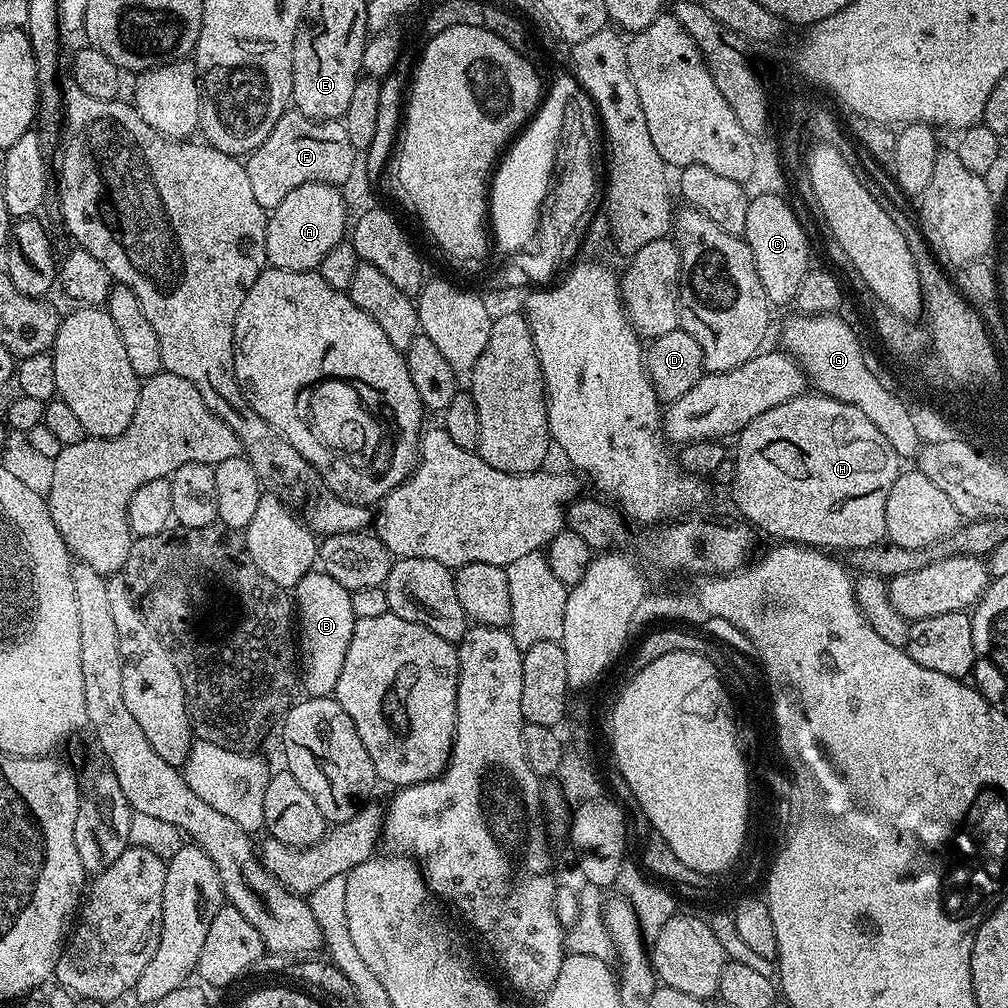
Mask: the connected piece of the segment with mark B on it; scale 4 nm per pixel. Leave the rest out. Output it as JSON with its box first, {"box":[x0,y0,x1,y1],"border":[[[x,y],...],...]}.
{"box":[294,570,357,696],"border":[[[323,570],[308,572],[294,589],[294,612],[298,617],[298,680],[308,696],[332,696],[338,674],[346,663],[346,649],[354,634],[357,619],[352,593],[342,582],[334,582]]]}

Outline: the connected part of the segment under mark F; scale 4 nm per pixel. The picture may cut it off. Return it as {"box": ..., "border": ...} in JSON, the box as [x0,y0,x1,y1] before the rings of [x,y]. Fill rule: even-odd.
{"box":[246,110,358,210],"border":[[[289,110],[282,114],[282,118],[278,118],[278,126],[274,126],[274,130],[270,130],[270,138],[266,138],[266,142],[262,142],[262,146],[249,152],[246,157],[246,167],[250,174],[250,191],[258,201],[258,206],[262,206],[266,210],[277,208],[282,202],[282,198],[286,198],[286,194],[290,194],[290,190],[298,190],[298,186],[307,184],[343,185],[342,182],[351,174],[352,167],[355,164],[357,167],[358,158],[356,162],[355,155],[357,156],[357,153],[340,120],[311,120],[306,118],[306,114]]]}

